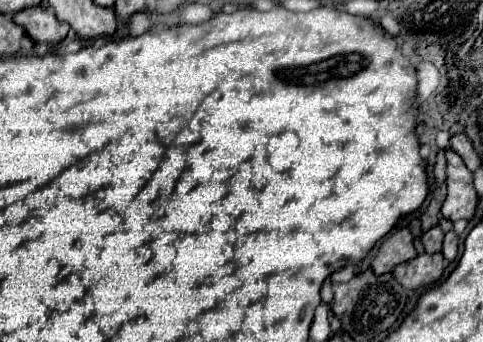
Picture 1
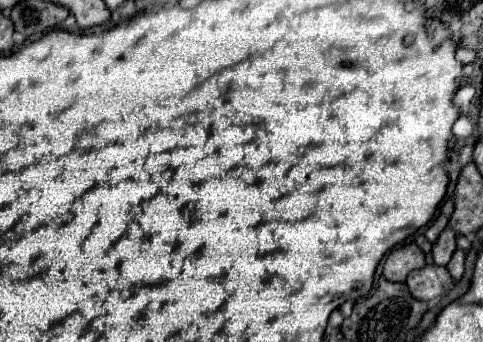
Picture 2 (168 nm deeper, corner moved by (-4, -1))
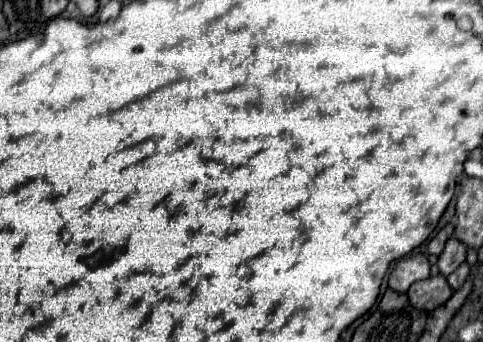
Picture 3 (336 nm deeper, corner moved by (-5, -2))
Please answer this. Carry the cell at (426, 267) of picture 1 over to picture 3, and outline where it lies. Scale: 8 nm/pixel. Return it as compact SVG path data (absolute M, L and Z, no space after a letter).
M436 274L432 278L414 282L408 290L408 296L410 296L410 304L414 304L414 308L432 312L438 306L446 304L446 300L452 296L452 288L442 274Z

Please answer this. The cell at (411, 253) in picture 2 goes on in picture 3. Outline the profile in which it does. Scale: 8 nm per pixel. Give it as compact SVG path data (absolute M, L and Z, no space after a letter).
M410 254L396 262L394 270L390 272L388 286L396 292L406 292L412 282L424 280L430 276L430 264L426 254Z

